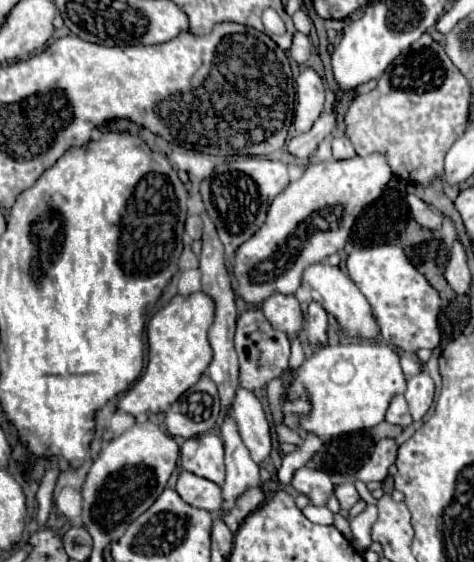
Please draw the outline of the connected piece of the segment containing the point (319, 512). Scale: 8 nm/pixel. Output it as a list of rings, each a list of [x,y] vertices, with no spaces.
[[[307,505],[303,509],[303,515],[313,521],[313,523],[319,523],[319,525],[333,525],[333,513],[327,509],[327,507],[313,507],[313,505]]]

